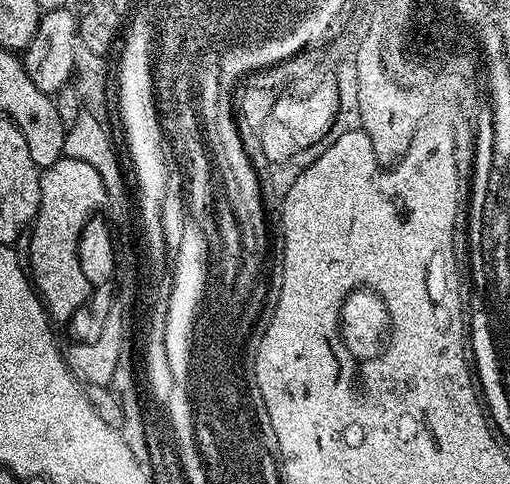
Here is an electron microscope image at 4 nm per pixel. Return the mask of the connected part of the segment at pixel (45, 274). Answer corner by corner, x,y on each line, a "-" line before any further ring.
62,156
56,163
52,163
52,167
41,170
40,173
40,207
38,213
34,216
34,220
28,229
28,237
30,233
30,265
28,261
28,273
32,278
32,284
39,297
42,298
42,304
45,305
47,314
51,318
68,319
77,311
80,306
87,304
91,300
90,292
92,292
92,286
88,275
84,275
84,267
80,267
80,259
78,258
78,240
80,235
84,231
84,227
90,221
91,217
95,216
99,212
98,208
107,204
106,189
104,187
104,179
100,179
100,171
96,171
96,167
91,167
88,163
82,162
81,159
68,159

